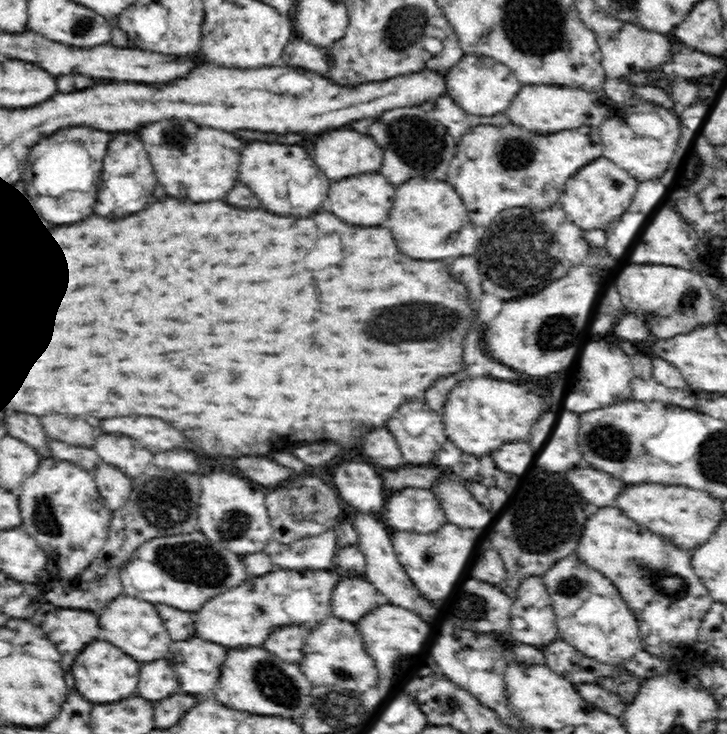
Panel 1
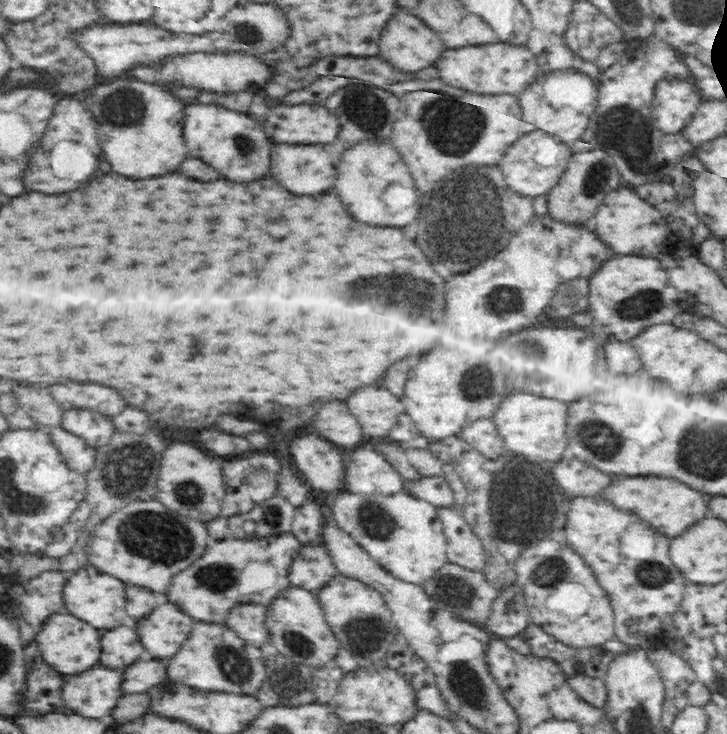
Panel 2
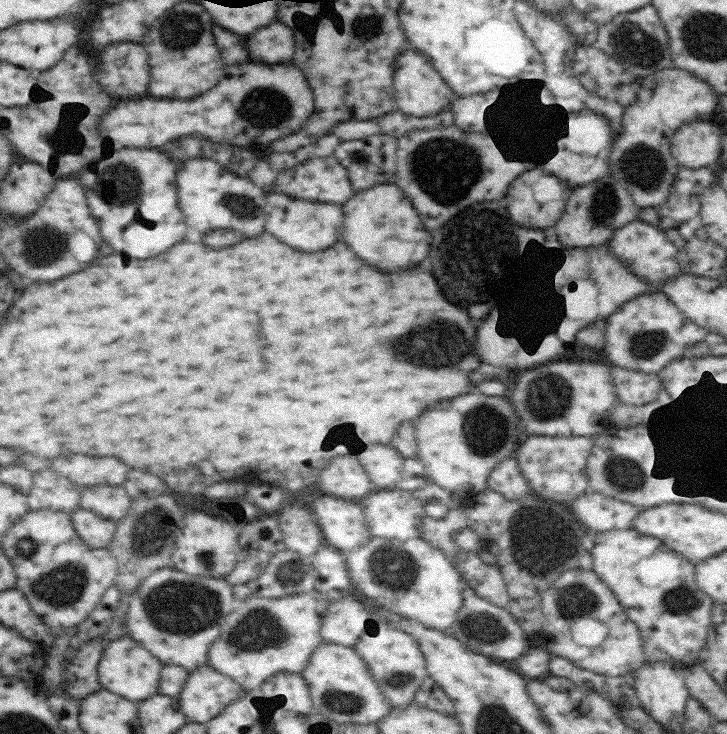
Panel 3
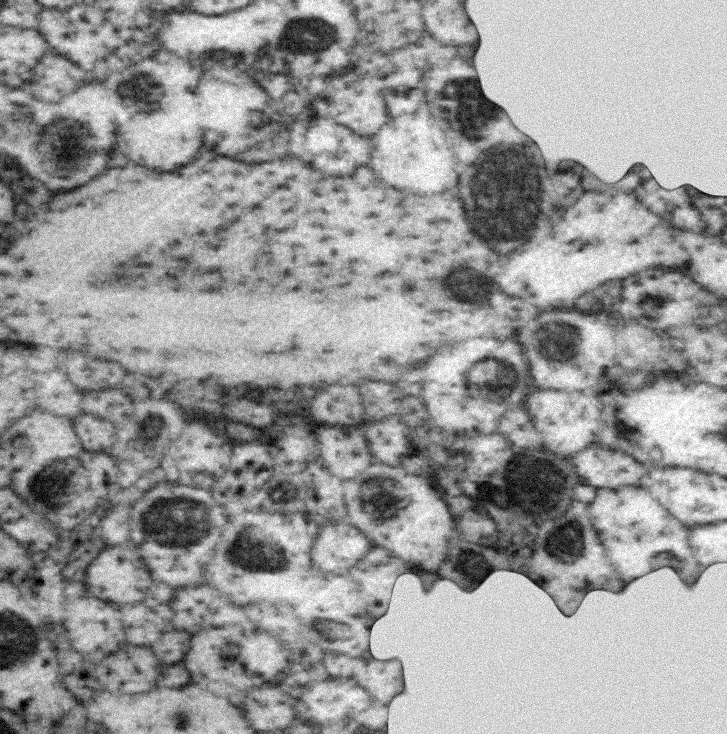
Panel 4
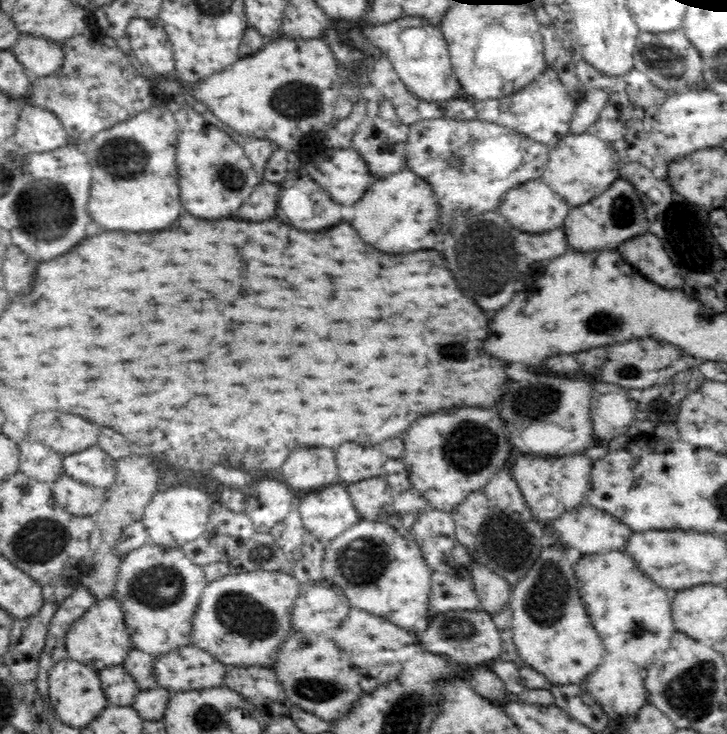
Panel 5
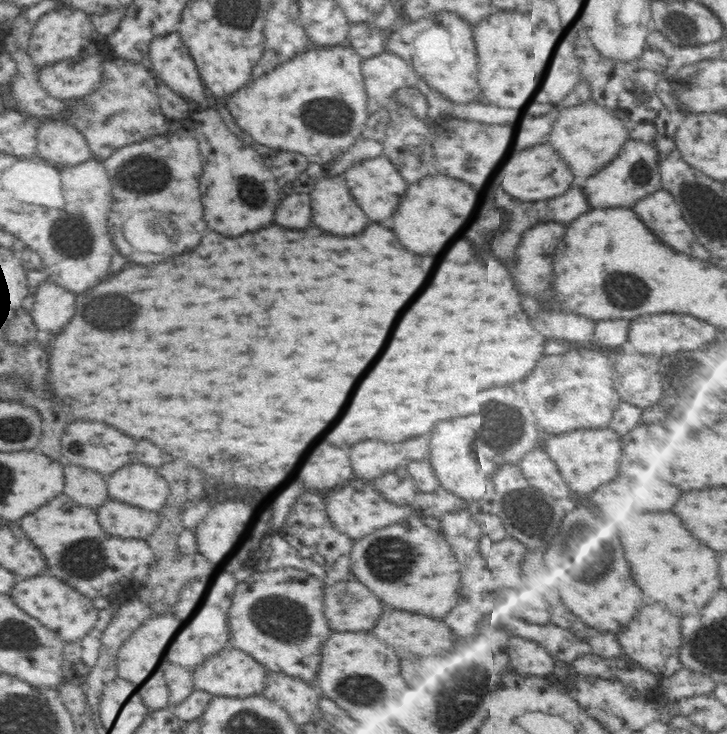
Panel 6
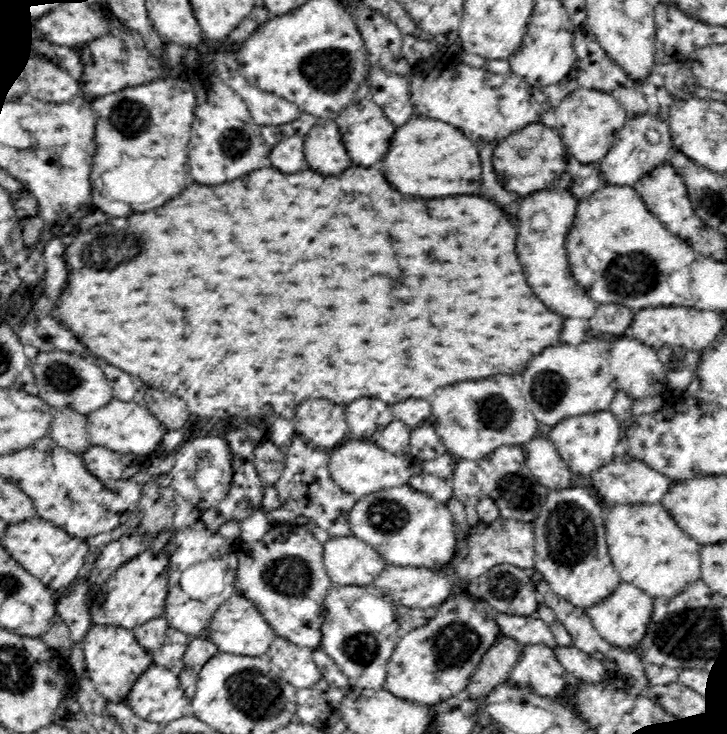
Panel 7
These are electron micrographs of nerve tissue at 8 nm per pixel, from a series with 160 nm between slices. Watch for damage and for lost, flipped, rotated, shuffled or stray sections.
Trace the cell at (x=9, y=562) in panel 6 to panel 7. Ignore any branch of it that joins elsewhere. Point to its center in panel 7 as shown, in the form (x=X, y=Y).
(x=11, y=504)

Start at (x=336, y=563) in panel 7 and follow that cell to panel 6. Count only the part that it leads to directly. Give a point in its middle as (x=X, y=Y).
(x=350, y=606)

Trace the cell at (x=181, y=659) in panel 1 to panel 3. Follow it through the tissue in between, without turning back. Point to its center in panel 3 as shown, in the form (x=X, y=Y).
(x=207, y=693)

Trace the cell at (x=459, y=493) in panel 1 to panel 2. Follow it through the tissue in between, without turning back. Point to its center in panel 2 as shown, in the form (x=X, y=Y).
(x=434, y=489)

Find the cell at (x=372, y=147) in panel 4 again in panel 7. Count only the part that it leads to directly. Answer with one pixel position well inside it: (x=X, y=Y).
(x=429, y=158)

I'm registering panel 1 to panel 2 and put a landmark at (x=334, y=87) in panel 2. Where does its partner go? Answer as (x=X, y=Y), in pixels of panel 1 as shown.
(x=390, y=114)

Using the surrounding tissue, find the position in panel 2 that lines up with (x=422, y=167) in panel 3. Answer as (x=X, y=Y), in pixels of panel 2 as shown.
(x=425, y=117)

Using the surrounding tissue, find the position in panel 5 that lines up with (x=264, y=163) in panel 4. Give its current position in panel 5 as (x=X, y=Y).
(x=245, y=224)

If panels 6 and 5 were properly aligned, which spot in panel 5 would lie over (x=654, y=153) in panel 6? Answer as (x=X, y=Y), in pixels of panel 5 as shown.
(x=641, y=185)

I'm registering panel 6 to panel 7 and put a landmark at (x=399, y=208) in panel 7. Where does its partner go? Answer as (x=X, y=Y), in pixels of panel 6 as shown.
(x=418, y=261)

